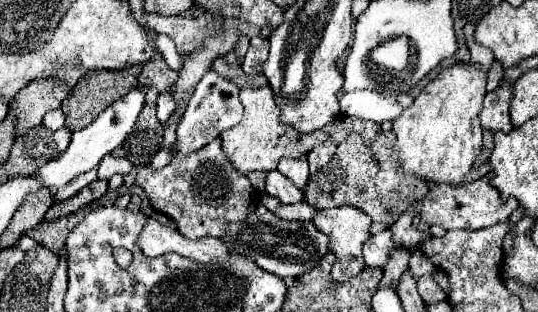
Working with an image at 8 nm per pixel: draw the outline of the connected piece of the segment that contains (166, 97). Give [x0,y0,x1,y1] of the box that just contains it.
[157,92,177,124]

